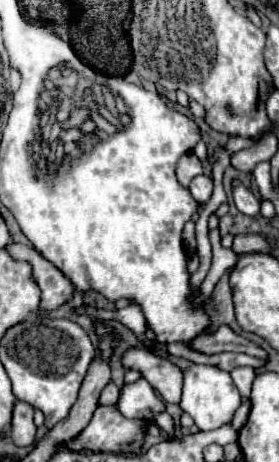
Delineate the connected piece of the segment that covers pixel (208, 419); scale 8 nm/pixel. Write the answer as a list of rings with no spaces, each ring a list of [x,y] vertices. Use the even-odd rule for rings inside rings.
[[[182,360],[178,364],[178,368],[184,374],[184,392],[182,392],[180,408],[194,418],[196,426],[200,430],[216,430],[224,424],[230,424],[234,412],[240,406],[240,394],[238,394],[238,388],[234,386],[230,374],[216,366],[196,364],[190,360]]]

